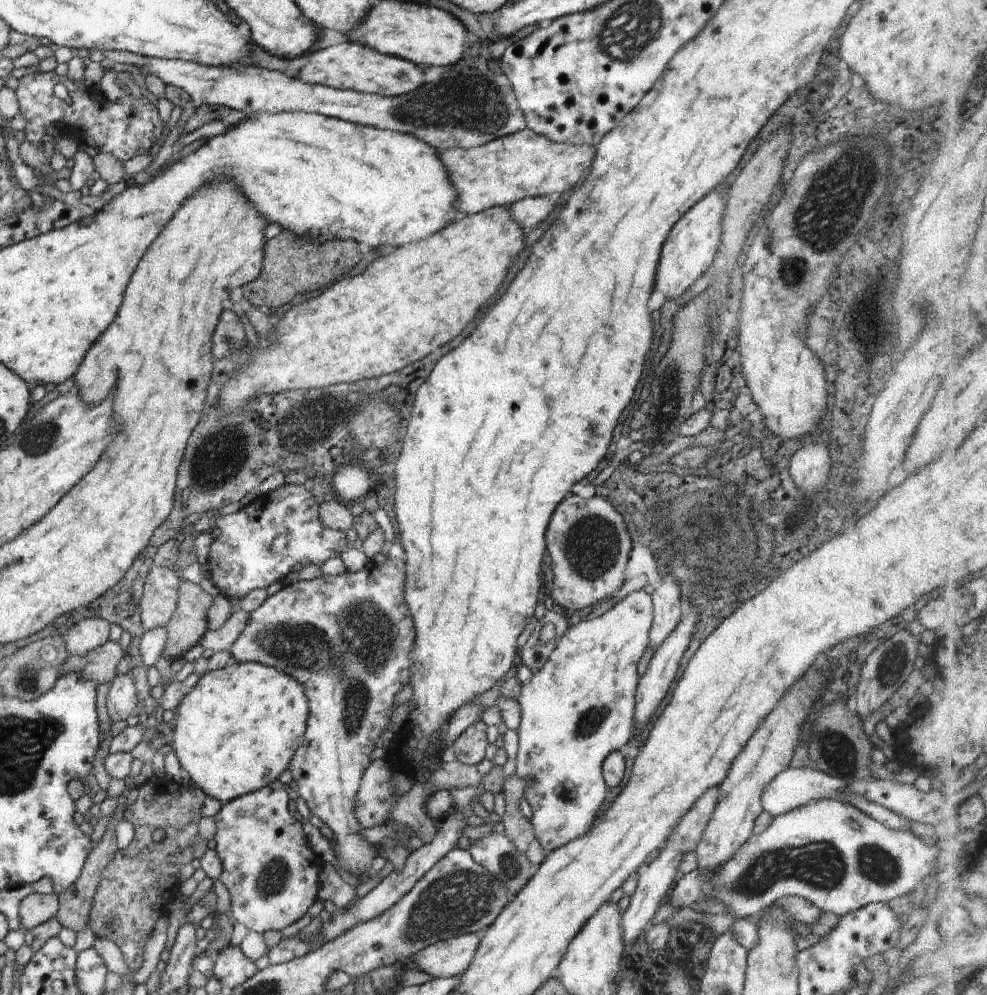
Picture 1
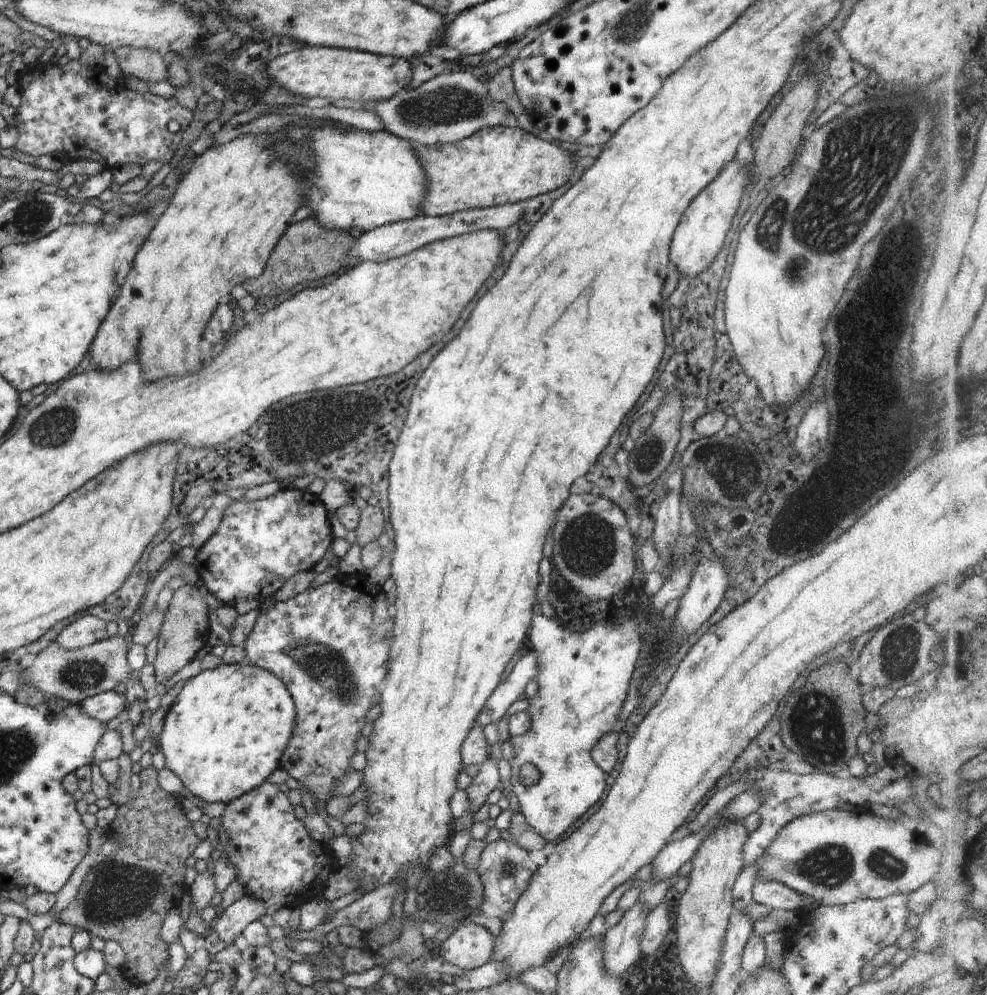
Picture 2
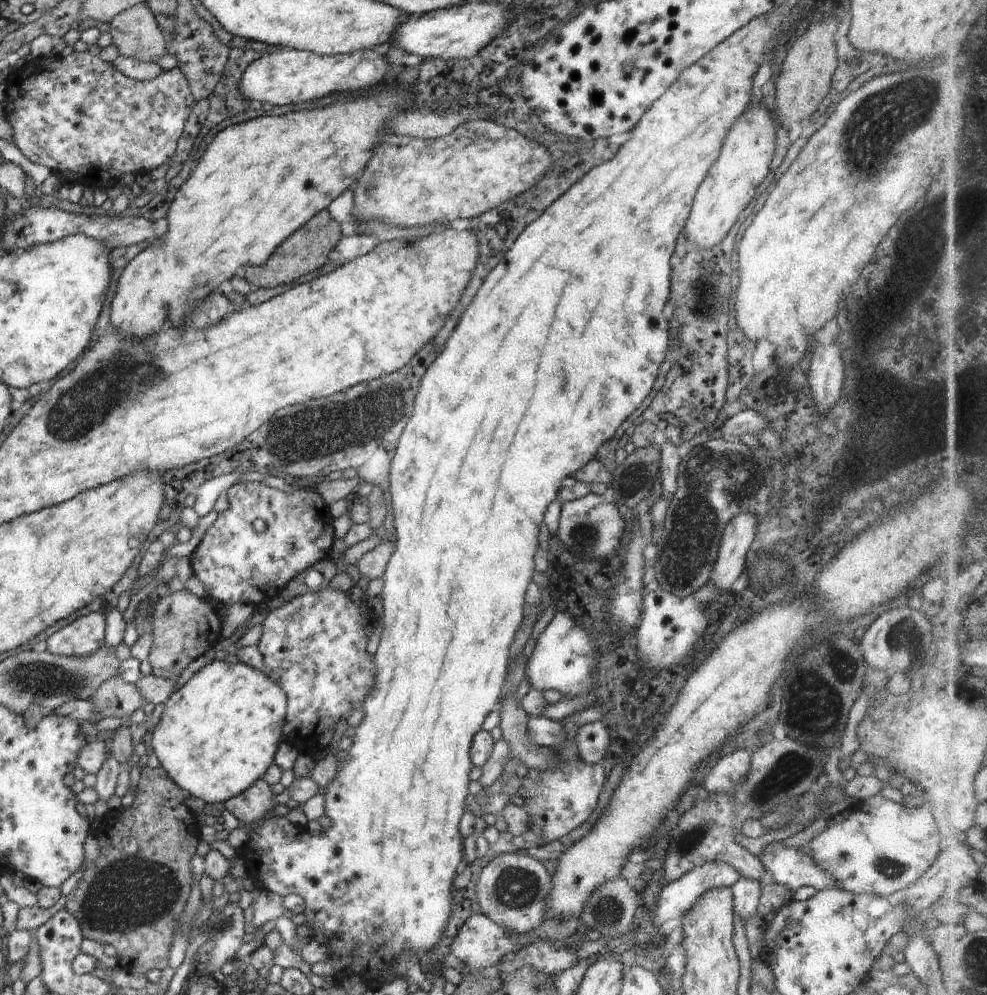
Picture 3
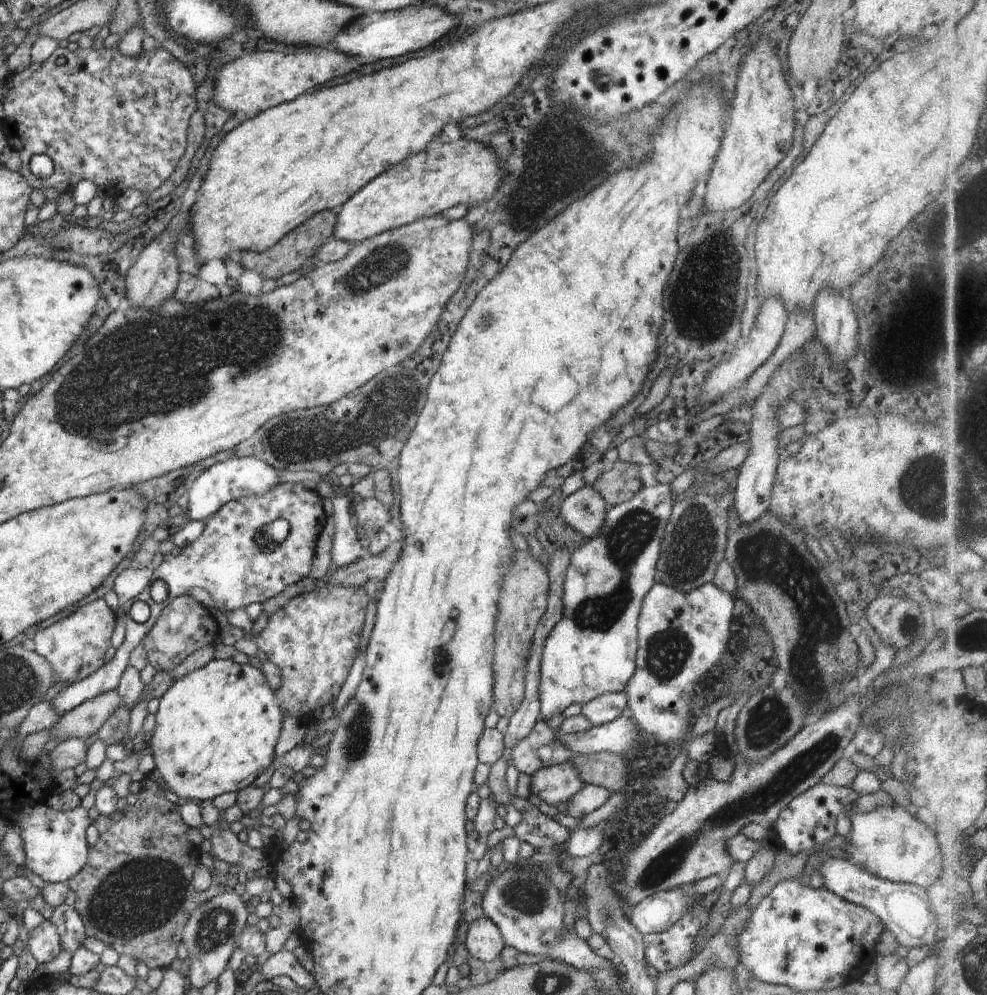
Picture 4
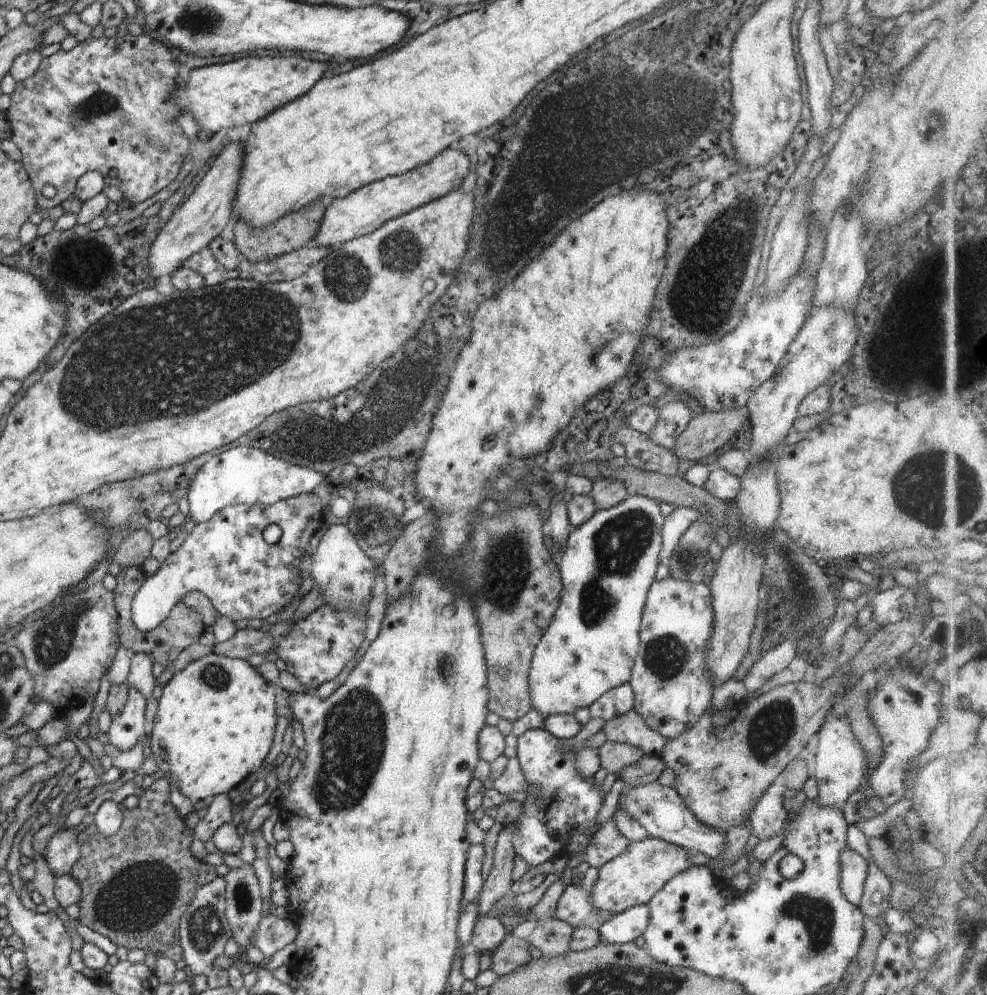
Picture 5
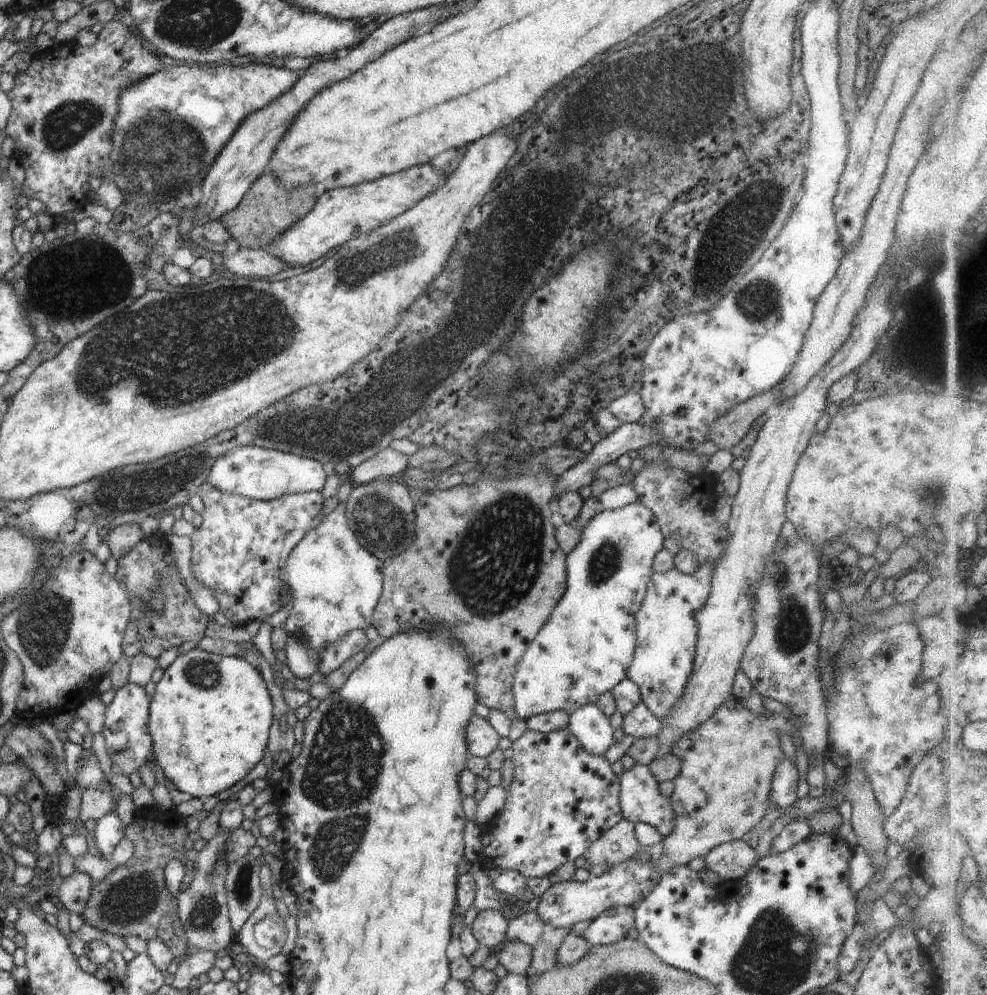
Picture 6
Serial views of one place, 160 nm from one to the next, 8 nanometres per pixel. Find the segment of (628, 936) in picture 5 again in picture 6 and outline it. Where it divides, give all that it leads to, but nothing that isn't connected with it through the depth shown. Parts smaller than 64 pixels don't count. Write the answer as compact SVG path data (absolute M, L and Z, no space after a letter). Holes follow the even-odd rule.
M626 907L613 916L596 917L580 936L592 947L604 946L626 938L630 928L635 928L634 907Z

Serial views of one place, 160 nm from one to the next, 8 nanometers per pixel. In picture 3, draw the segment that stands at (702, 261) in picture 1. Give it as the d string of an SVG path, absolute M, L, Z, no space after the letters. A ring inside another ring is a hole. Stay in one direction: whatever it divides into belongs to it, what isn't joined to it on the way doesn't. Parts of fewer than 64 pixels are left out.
M762 102L756 107L749 105L747 111L736 120L722 146L720 158L714 162L714 166L710 168L708 176L696 192L690 218L684 226L684 236L698 250L712 248L724 240L724 236L738 222L740 212L756 196L756 188L764 182L768 174L768 166L774 156L776 135L772 124L773 116L761 104Z

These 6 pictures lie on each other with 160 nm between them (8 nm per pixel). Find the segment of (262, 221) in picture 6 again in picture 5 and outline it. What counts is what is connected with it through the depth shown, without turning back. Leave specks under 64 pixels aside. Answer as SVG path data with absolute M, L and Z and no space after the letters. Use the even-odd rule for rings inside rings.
M314 200L312 204L304 206L302 210L294 210L290 214L284 214L282 218L278 218L276 222L272 222L270 226L266 228L250 228L242 216L238 216L236 224L234 225L234 241L235 253L242 254L245 260L250 264L257 265L260 262L266 262L266 260L274 260L278 258L280 254L287 254L292 250L298 248L313 246L314 236L320 228L320 220L324 218L325 206L321 200Z

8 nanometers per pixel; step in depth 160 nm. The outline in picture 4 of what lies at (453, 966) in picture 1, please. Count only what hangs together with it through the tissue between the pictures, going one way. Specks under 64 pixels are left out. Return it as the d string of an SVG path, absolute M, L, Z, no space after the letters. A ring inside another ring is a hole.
M488 917L477 918L469 924L465 946L471 957L484 962L496 960L506 945L500 929Z

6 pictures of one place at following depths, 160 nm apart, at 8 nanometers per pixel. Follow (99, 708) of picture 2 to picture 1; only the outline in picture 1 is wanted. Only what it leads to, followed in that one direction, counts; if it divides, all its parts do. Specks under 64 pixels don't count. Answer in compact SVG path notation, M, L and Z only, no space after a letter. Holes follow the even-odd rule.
M130 673L114 677L106 697L106 708L113 722L127 721L130 716L136 715L136 686Z

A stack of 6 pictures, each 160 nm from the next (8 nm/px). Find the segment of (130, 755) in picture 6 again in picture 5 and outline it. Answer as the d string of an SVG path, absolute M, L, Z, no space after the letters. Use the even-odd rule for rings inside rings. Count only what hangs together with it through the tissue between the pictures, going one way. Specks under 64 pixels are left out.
M129 686L126 704L120 714L112 716L112 724L106 732L109 743L116 746L120 752L133 748L139 740L145 740L153 728L146 721L146 700L144 696Z

